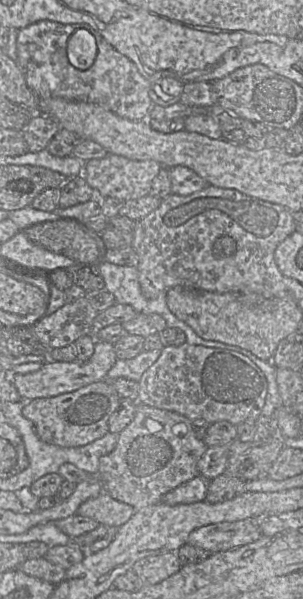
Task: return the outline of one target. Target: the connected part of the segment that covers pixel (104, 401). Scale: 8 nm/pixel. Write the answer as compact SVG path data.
M104 379L73 392L26 400L22 415L33 423L36 434L42 441L60 447L78 447L89 444L109 432L109 418L120 401L113 381Z

